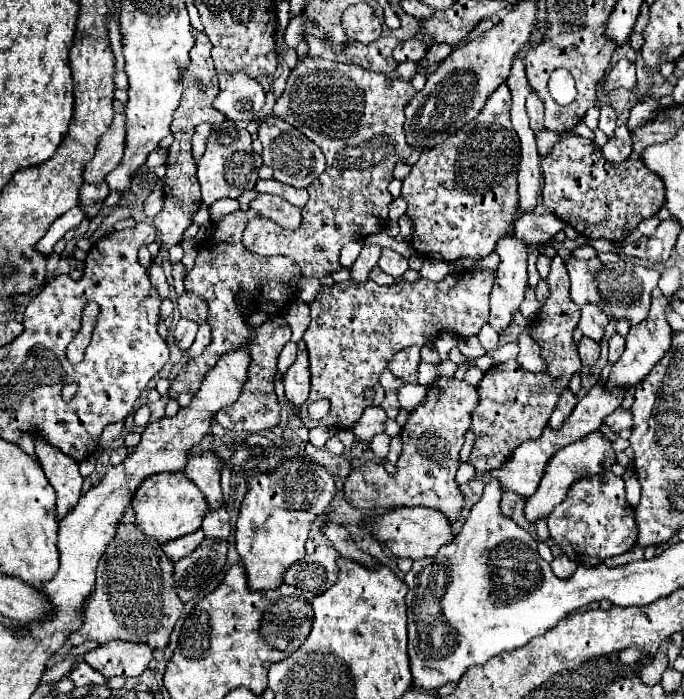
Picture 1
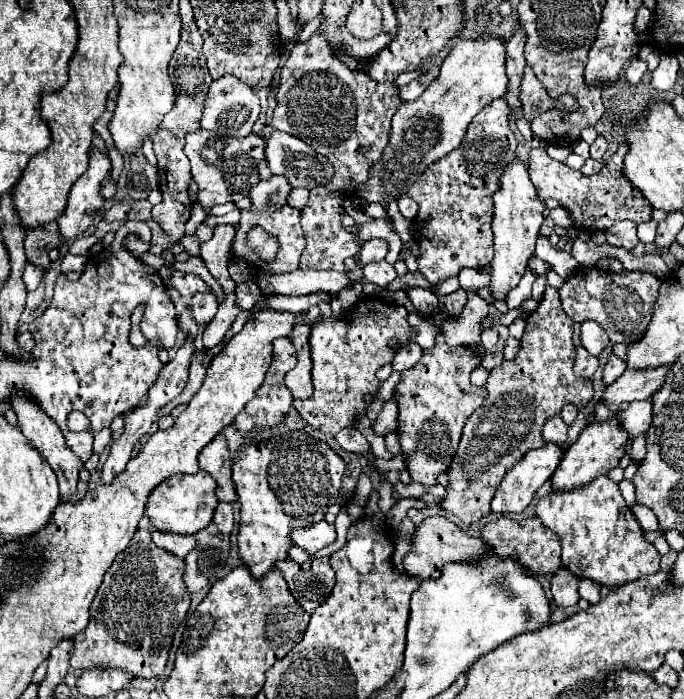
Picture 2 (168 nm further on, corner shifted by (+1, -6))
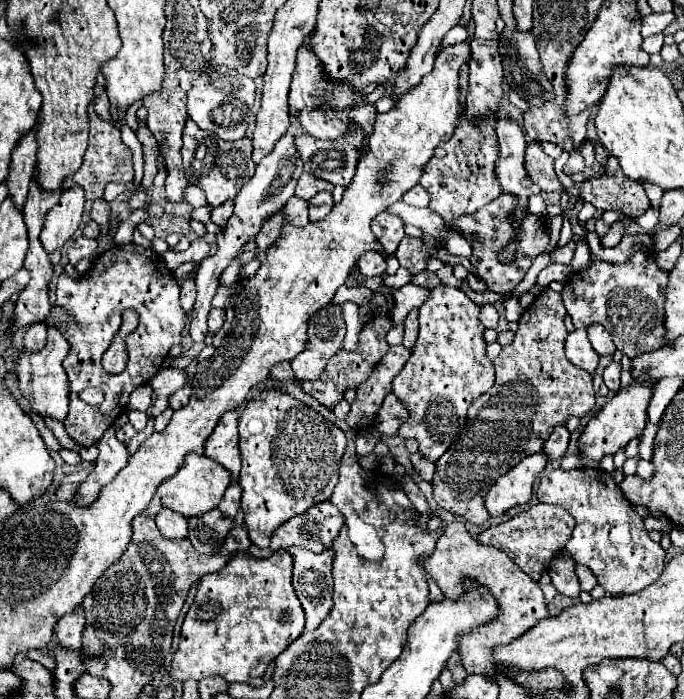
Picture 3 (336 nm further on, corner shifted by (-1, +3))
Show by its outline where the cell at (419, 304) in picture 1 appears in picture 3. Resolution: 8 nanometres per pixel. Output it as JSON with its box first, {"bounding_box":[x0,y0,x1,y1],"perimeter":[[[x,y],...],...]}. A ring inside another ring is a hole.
{"bounding_box":[302,314,390,408],"perimeter":[[[376,314],[360,332],[360,342],[358,348],[354,352],[346,352],[340,350],[338,354],[334,354],[324,372],[320,374],[318,380],[308,380],[302,382],[302,390],[310,396],[314,396],[320,404],[324,404],[326,408],[334,408],[336,402],[340,402],[344,398],[344,390],[348,388],[356,388],[358,384],[362,384],[374,370],[374,366],[378,364],[378,358],[382,358],[382,354],[386,354],[388,350],[388,342],[386,342],[386,334],[390,330],[390,318],[386,314]]]}

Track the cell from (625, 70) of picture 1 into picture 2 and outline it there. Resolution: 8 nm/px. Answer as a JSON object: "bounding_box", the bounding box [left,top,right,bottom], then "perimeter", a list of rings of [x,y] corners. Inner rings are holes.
{"bounding_box":[624,59,646,83],"perimeter":[[[632,59],[632,63],[630,63],[628,69],[624,71],[624,75],[626,75],[626,79],[628,79],[630,83],[638,83],[638,79],[642,79],[644,73],[646,73],[646,63],[640,61],[640,59]]]}

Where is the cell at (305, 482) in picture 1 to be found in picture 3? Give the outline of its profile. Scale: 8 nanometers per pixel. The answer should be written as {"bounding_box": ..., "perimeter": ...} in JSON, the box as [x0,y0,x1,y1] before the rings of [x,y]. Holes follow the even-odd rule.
{"bounding_box":[238,390,346,548],"perimeter":[[[280,390],[258,392],[246,406],[240,416],[240,460],[242,470],[238,484],[242,488],[242,510],[244,522],[248,526],[248,536],[254,546],[268,548],[270,534],[286,518],[294,518],[306,512],[310,506],[330,500],[334,486],[338,484],[338,462],[346,450],[344,432],[328,418],[332,410],[322,404],[316,404],[316,410]]]}

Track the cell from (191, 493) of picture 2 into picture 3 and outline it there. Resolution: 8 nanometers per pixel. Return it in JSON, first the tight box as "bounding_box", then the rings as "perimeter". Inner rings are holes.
{"bounding_box":[158,452,232,516],"perimeter":[[[190,452],[190,454],[186,454],[184,464],[178,470],[178,474],[160,484],[158,494],[166,508],[176,510],[184,516],[192,516],[192,514],[204,514],[206,510],[216,508],[230,482],[232,482],[230,472],[226,472],[226,468],[222,464],[210,460],[208,456],[198,456],[196,452]]]}

